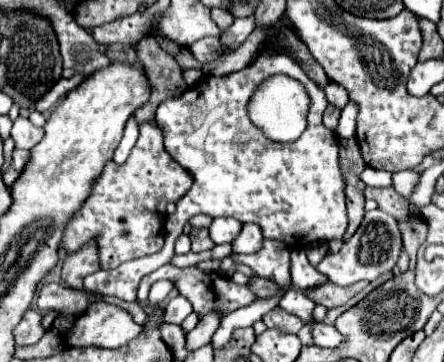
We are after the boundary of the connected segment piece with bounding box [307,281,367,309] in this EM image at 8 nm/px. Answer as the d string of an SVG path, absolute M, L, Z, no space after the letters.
M359 281L357 285L351 285L351 287L339 287L335 283L327 283L327 285L323 285L323 289L311 289L311 293L307 293L307 295L317 305L323 305L327 309L335 309L335 307L345 305L351 297L355 297L359 293L359 285L363 289L367 283L365 281Z

